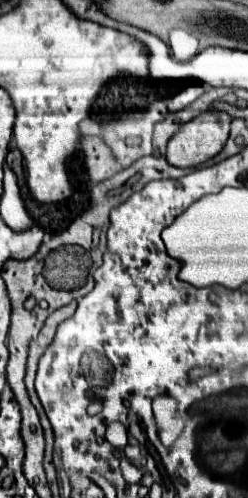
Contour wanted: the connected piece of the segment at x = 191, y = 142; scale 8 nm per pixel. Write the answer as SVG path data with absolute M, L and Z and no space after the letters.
M204 111L170 137L166 159L176 167L194 167L220 153L228 139L232 117L224 111Z

